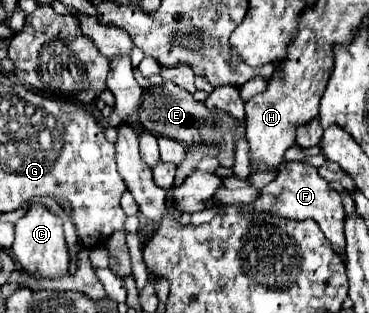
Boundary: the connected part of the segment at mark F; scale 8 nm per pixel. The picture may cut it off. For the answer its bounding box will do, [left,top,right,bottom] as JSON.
[247,162,345,256]

